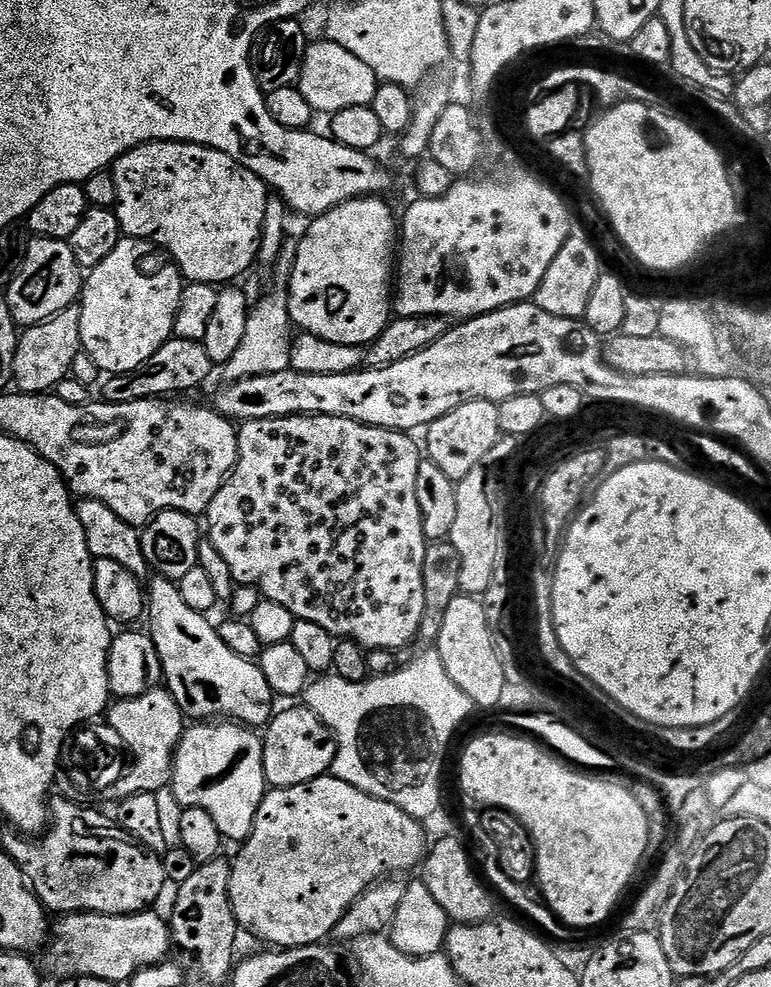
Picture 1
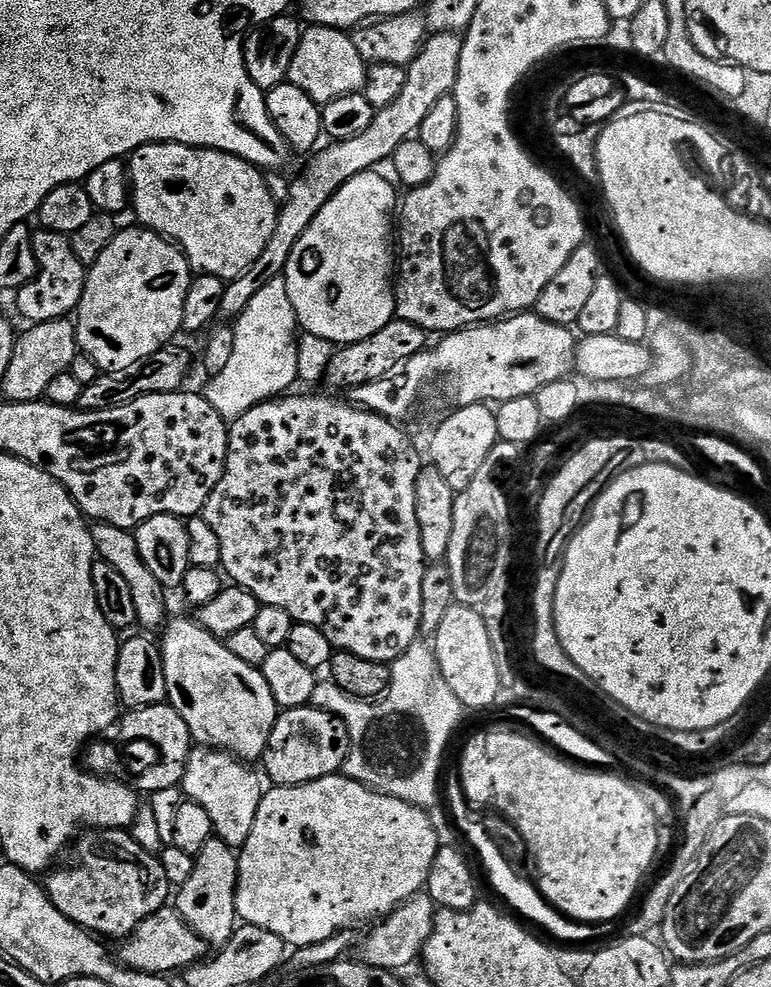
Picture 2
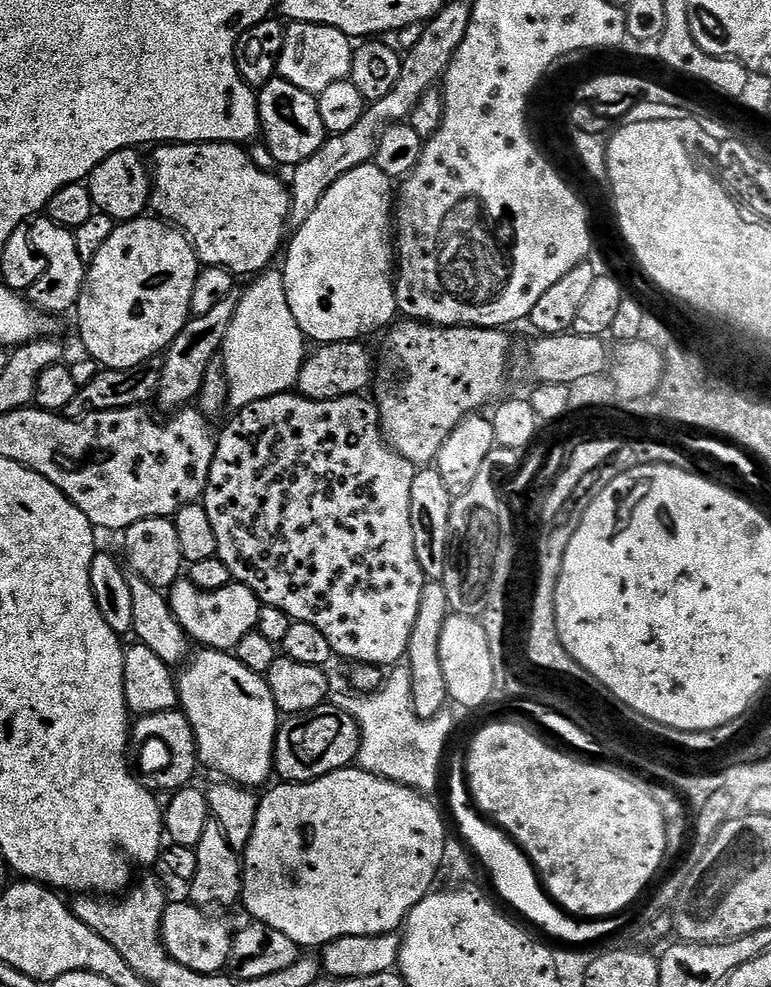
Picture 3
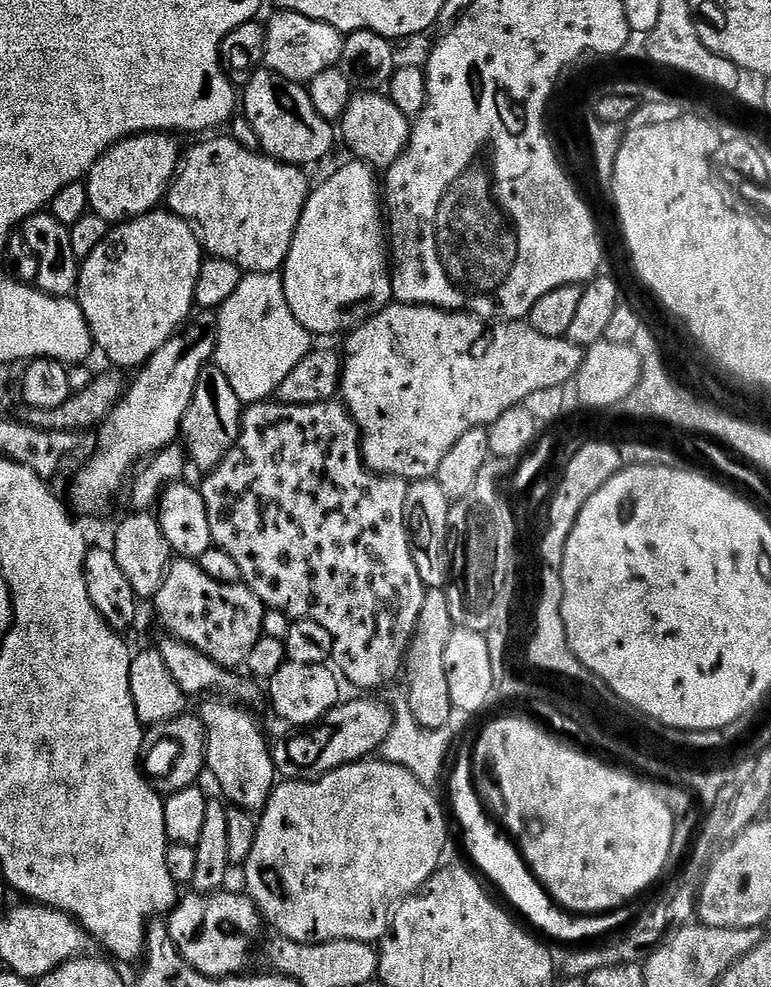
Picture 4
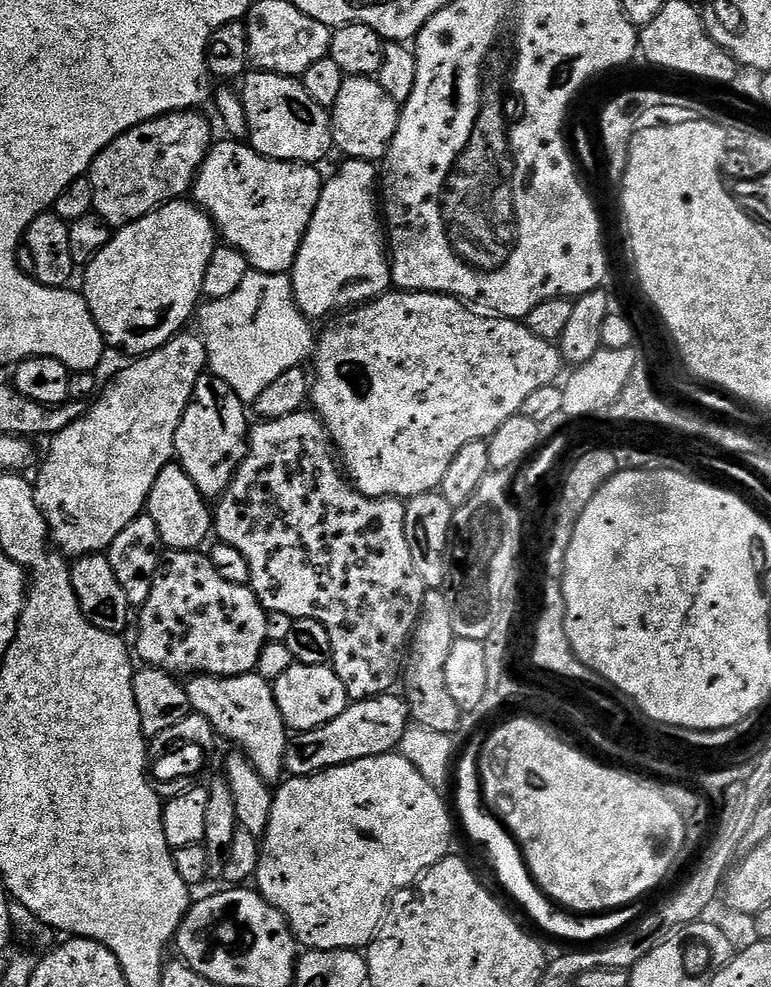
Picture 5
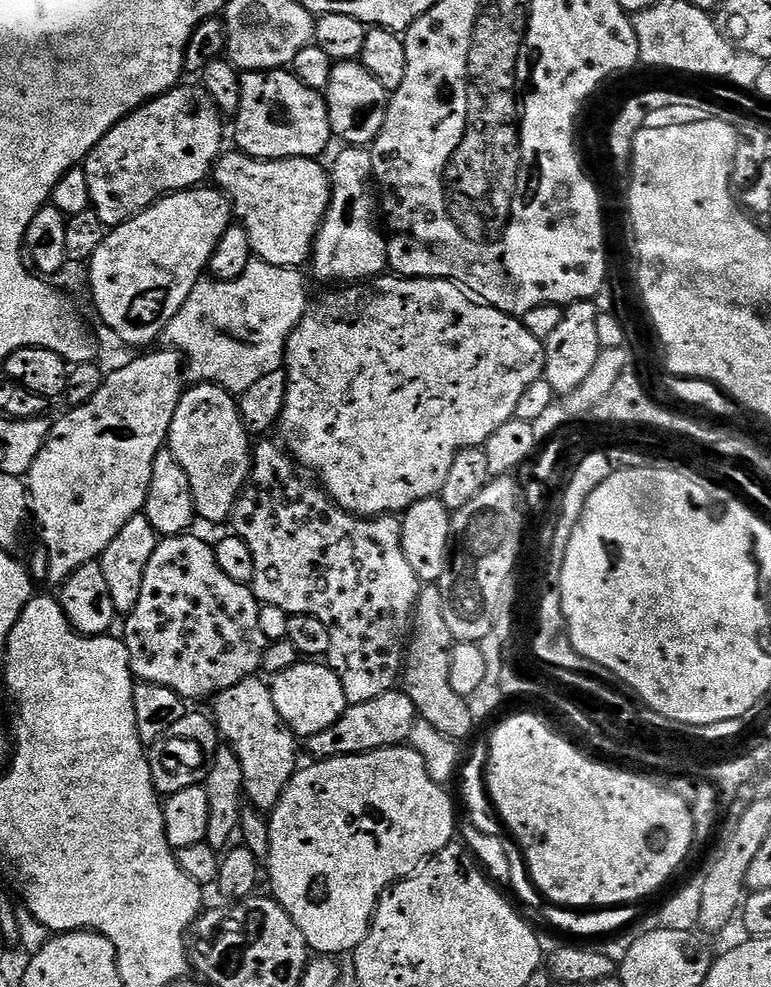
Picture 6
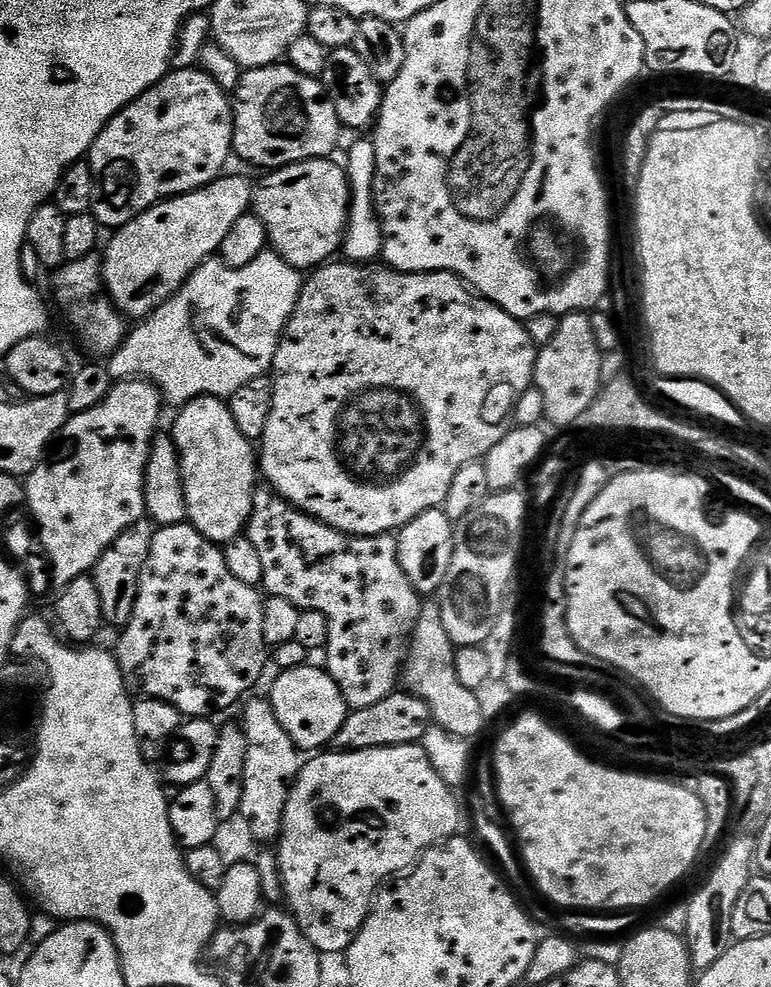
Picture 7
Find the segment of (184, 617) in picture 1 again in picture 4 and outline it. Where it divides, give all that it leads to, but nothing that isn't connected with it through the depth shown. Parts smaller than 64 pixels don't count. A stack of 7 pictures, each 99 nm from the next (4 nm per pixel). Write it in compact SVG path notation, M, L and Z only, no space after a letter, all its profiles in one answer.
M210 698L201 704L198 715L204 726L204 758L207 771L212 771L220 787L219 795L233 808L253 814L263 812L278 783L270 740L264 737L249 709L220 698Z

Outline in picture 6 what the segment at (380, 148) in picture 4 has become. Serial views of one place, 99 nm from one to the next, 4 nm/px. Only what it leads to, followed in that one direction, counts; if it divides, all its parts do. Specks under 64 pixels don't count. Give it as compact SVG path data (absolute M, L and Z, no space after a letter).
M347 60L341 64L333 63L332 77L328 87L324 89L324 100L328 103L328 117L333 137L344 146L371 146L378 138L388 113L388 93L378 78L370 74L363 64Z

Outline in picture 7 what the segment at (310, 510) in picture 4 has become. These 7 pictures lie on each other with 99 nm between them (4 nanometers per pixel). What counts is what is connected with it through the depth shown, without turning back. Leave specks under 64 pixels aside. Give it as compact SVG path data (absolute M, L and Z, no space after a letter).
M257 490L254 494L246 535L262 562L262 588L269 597L288 599L305 612L326 614L330 626L326 670L342 690L349 709L374 706L374 702L382 702L382 698L397 691L408 642L420 617L422 596L398 562L396 536L348 536L299 512L271 490Z

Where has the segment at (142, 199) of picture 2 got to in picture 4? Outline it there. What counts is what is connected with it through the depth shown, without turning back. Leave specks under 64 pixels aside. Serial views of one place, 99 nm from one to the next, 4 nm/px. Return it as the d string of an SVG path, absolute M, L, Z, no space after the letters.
M204 138L201 144L196 144L192 149L183 153L179 168L176 169L176 178L168 187L166 197L167 211L172 212L176 216L188 221L196 230L197 236L200 237L201 249L209 257L217 256L226 262L234 262L234 266L240 268L241 273L251 274L254 272L280 272L284 267L286 258L290 254L290 246L294 242L294 234L298 230L298 222L302 218L302 210L308 201L308 193L310 191L310 183L304 177L305 169L295 164L283 164L280 160L273 160L267 154L261 154L259 151L251 152L248 148L243 148L236 140L208 140L212 138Z

